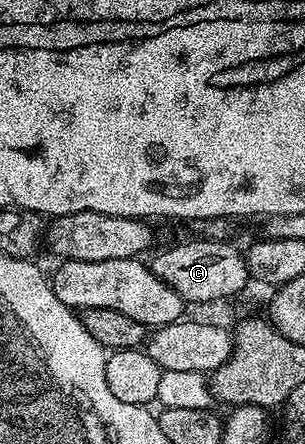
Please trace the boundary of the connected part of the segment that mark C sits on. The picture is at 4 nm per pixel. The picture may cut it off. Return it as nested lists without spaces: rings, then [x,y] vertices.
[[[200,239],[201,241],[185,241],[182,245],[173,245],[170,249],[165,249],[162,253],[154,252],[153,261],[148,262],[150,271],[159,275],[167,287],[171,287],[187,303],[193,301],[197,305],[205,305],[208,301],[221,301],[224,297],[233,297],[236,293],[241,293],[245,289],[245,284],[250,284],[251,278],[247,271],[245,254],[239,248],[228,245],[230,242],[225,239]]]

